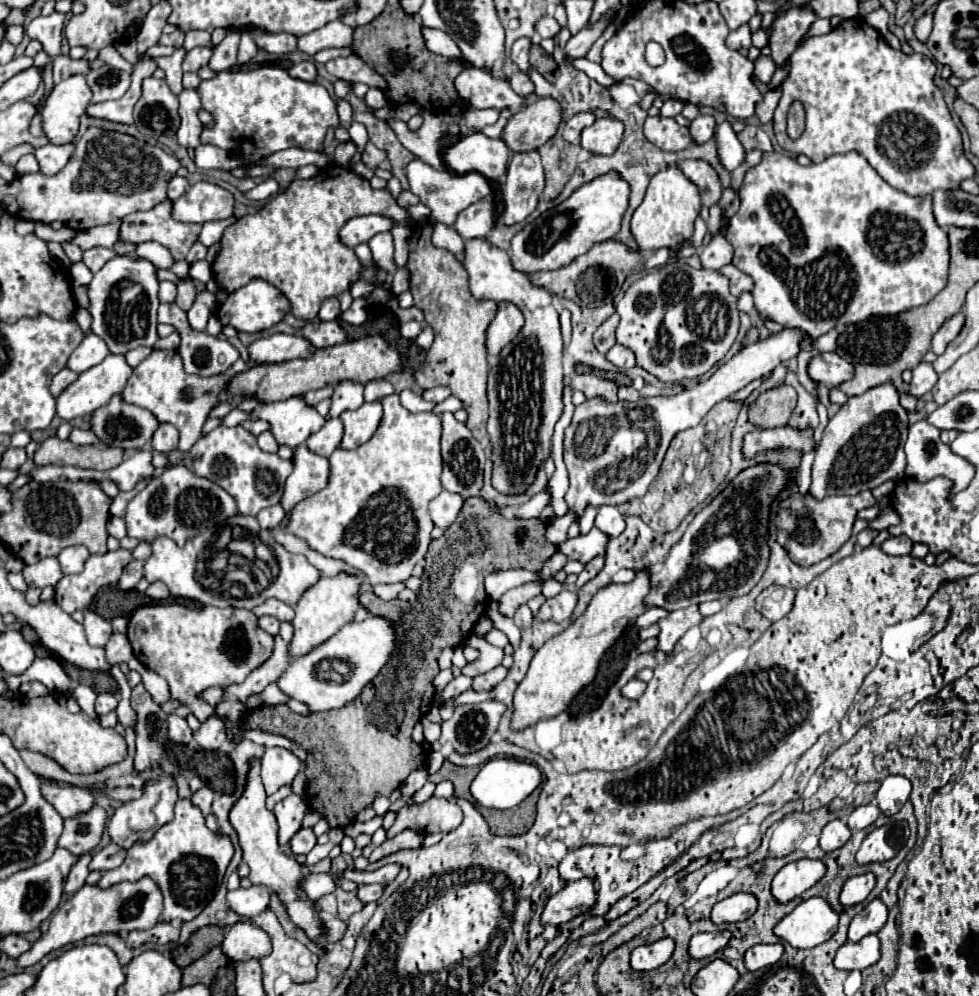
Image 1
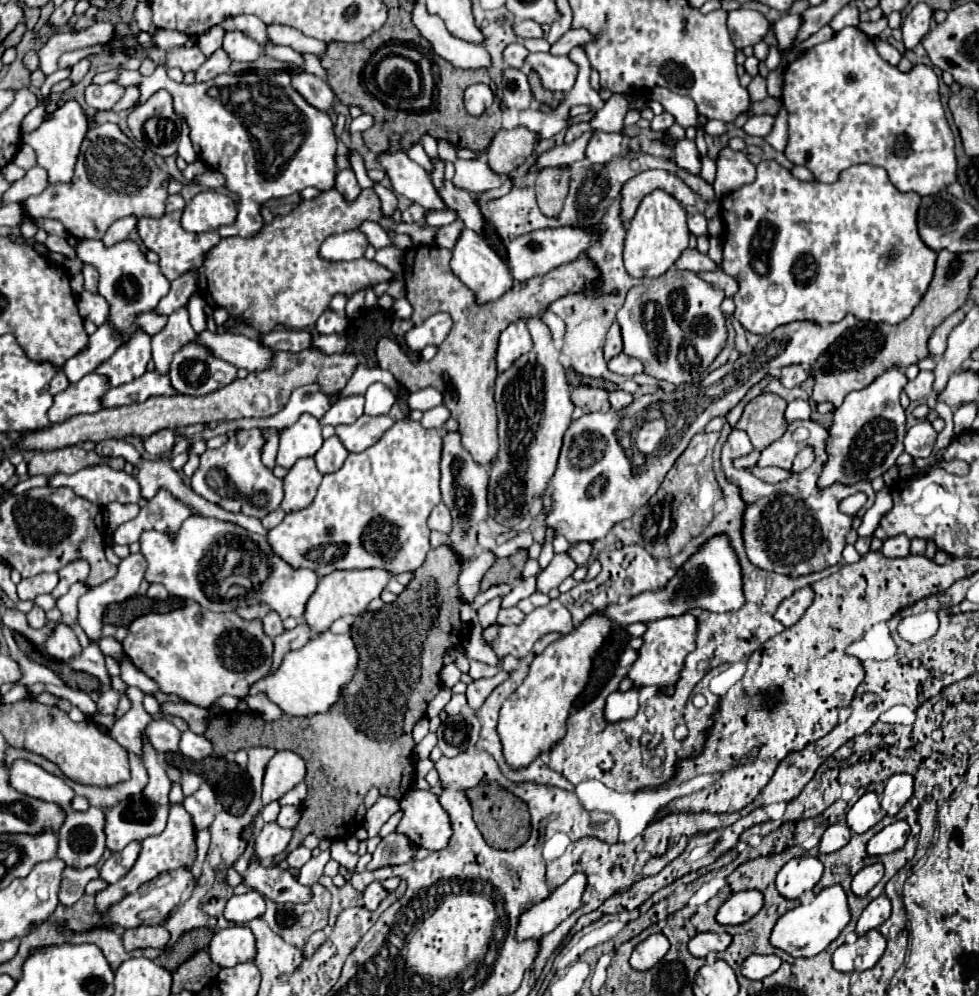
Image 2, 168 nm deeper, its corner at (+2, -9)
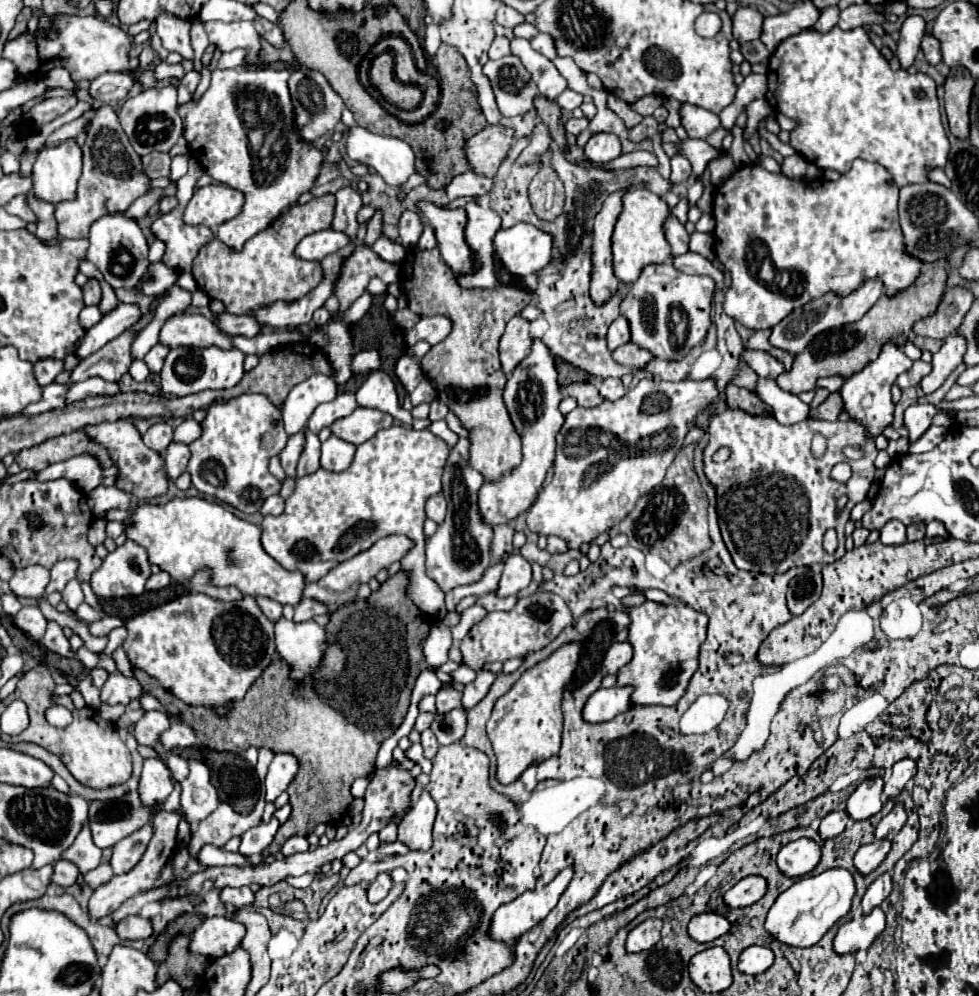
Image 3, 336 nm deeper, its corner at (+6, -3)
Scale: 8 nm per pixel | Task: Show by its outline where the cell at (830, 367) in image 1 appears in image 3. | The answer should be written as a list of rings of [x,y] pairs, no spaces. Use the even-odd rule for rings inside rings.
[[[744,349],[742,361],[748,363],[758,373],[758,377],[764,377],[764,379],[776,379],[778,375],[782,375],[786,371],[784,365],[782,365],[782,361],[778,361],[776,357],[772,357],[766,351]]]

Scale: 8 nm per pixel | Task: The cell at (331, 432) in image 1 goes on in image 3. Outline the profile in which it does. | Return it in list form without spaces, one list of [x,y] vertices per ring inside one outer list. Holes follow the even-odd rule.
[[[330,435],[322,443],[322,457],[320,457],[320,467],[328,471],[344,471],[348,469],[352,457],[354,457],[356,447],[348,441],[338,439],[336,435]]]

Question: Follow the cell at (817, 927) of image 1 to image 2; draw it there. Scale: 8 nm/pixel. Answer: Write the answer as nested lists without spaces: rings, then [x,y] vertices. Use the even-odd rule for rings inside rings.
[[[832,885],[822,889],[814,897],[814,901],[802,903],[790,909],[788,913],[784,913],[772,929],[770,943],[772,947],[778,947],[790,953],[792,957],[812,957],[824,951],[840,935],[840,931],[848,925],[848,921],[850,921],[850,907],[848,907],[846,891],[842,889],[842,885]]]

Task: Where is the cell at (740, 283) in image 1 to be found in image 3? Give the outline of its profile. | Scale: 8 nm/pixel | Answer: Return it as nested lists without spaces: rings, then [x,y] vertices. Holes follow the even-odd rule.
[[[686,253],[686,255],[680,255],[680,257],[674,257],[674,267],[680,269],[682,273],[690,273],[690,275],[708,275],[718,283],[724,283],[724,275],[718,267],[712,265],[712,261],[704,259],[702,255],[698,253]]]

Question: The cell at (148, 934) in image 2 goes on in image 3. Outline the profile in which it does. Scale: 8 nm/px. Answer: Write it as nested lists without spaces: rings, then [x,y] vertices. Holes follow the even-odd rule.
[[[130,915],[116,925],[116,933],[120,939],[148,939],[154,931],[150,919],[144,919],[140,915]]]

